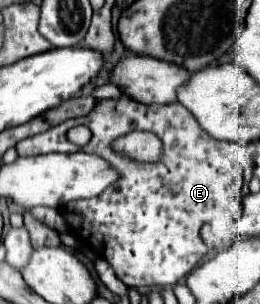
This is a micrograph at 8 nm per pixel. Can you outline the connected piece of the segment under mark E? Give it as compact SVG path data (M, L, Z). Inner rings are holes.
M102 99L98 103L98 109L94 109L86 117L76 117L70 121L64 121L56 127L50 127L48 131L26 137L16 145L16 151L20 157L26 155L40 155L40 153L94 153L104 157L112 167L120 171L120 179L108 187L100 197L84 199L68 203L60 209L60 213L66 217L72 231L90 243L94 251L104 257L110 267L114 269L116 277L126 283L128 287L172 287L176 285L184 275L188 275L194 265L206 255L206 245L200 239L200 227L210 221L216 213L224 211L232 199L236 199L242 193L242 165L236 161L240 159L240 147L232 141L218 141L212 139L194 119L194 115L182 105L182 103L170 103L170 105L144 105L134 99ZM74 125L86 125L92 131L92 139L88 145L78 147L72 145L66 139L66 131ZM130 131L152 131L156 133L164 143L164 155L160 163L142 163L134 159L126 159L126 155L120 155L114 151L114 141L118 137L128 135Z

